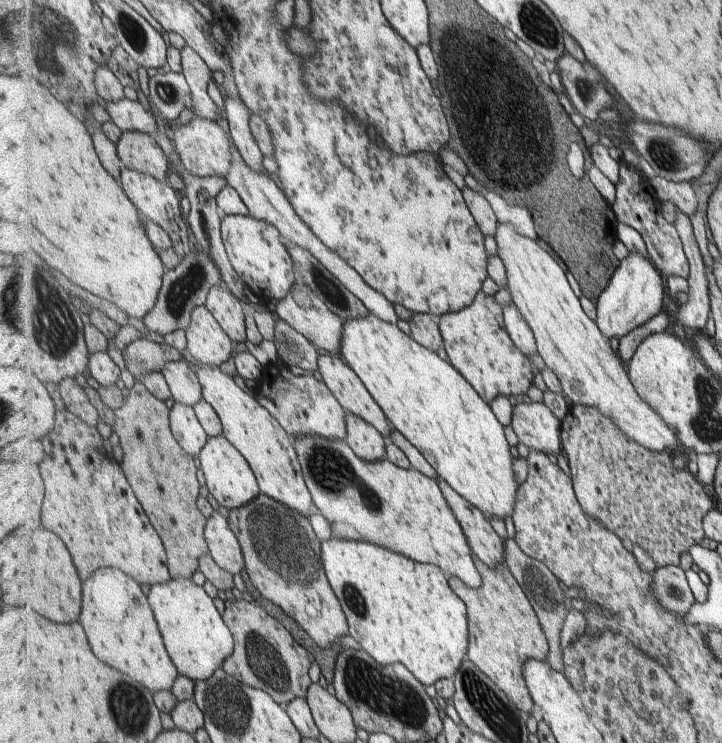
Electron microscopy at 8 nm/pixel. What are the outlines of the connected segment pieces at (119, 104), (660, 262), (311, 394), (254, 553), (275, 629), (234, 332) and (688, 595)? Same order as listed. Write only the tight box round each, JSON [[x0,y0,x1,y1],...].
[[105,97,156,136],[612,162,691,279],[253,364,348,439],[226,492,348,648],[223,600,313,708],[205,285,247,343],[654,565,695,615]]

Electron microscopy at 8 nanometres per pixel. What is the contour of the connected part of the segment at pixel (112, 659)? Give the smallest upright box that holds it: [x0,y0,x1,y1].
[81,568,180,693]

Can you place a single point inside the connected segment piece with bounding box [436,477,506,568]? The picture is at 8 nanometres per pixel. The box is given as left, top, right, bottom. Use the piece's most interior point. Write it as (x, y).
(485, 542)

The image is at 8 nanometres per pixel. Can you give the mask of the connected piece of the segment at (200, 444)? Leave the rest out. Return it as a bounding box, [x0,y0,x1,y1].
[170,402,210,459]

